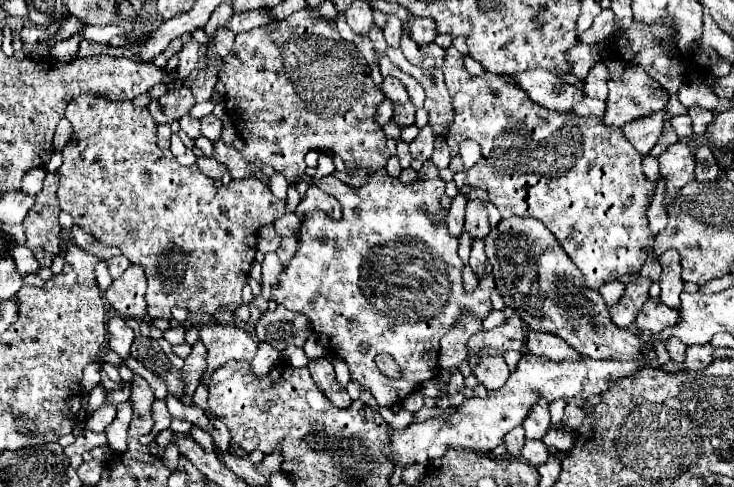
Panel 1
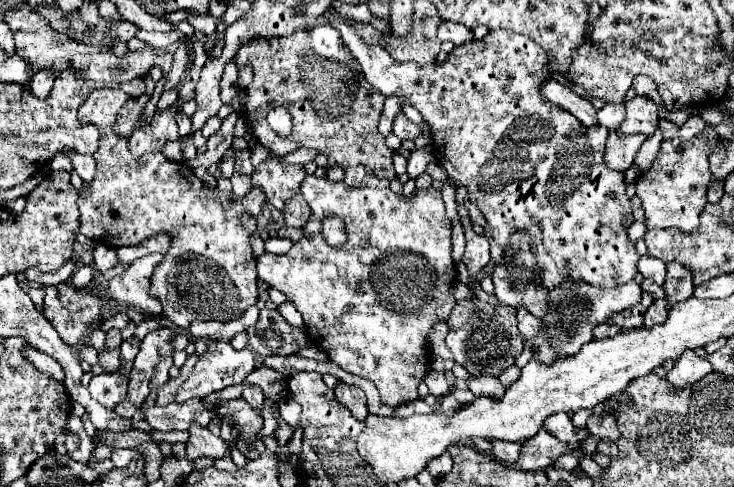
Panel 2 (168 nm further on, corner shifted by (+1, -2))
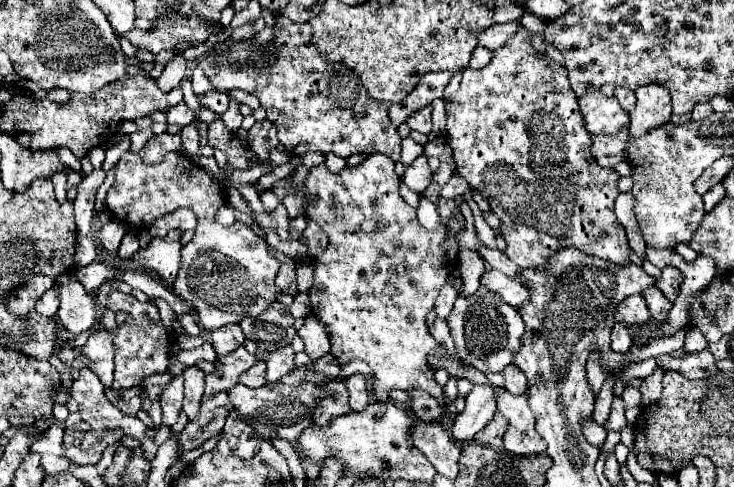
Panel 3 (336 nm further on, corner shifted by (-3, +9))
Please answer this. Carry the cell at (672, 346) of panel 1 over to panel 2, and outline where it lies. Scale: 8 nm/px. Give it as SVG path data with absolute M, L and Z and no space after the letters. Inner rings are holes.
M693 350L683 352L677 360L673 370L667 374L667 380L677 388L685 388L687 384L697 382L701 376L711 372L711 364L707 358L699 358Z

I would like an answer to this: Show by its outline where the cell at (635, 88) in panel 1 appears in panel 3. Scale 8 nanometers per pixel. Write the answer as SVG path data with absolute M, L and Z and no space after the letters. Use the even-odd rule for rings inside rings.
M651 83L635 91L637 107L631 111L631 133L647 133L647 129L657 129L669 123L673 107L667 87Z

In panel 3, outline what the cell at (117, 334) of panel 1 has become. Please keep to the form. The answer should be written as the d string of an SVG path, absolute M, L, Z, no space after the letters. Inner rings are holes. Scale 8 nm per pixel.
M105 329L93 333L87 339L87 343L81 347L81 355L85 355L89 359L89 363L85 367L91 369L99 377L99 381L103 383L105 389L109 389L113 383L113 369L115 369L113 351L115 349L111 345L111 335Z

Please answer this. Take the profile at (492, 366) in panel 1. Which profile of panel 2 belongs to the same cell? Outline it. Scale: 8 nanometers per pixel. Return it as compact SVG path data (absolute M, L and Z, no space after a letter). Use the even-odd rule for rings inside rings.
M481 374L481 376L471 376L469 380L469 390L475 396L501 396L503 394L503 384L497 376L491 374Z

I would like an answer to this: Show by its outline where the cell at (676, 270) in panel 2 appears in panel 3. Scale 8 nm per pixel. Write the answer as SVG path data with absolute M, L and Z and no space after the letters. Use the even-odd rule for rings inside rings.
M665 267L661 271L661 279L655 283L655 287L669 299L675 301L679 295L679 285L681 285L681 273L675 267Z

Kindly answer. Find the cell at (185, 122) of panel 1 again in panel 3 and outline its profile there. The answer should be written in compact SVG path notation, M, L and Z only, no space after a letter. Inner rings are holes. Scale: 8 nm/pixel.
M179 103L179 105L175 105L175 107L171 107L171 109L167 111L167 123L169 123L169 125L177 123L177 125L185 127L185 125L189 125L193 119L195 119L195 115L193 115L193 111L191 111L185 103Z

